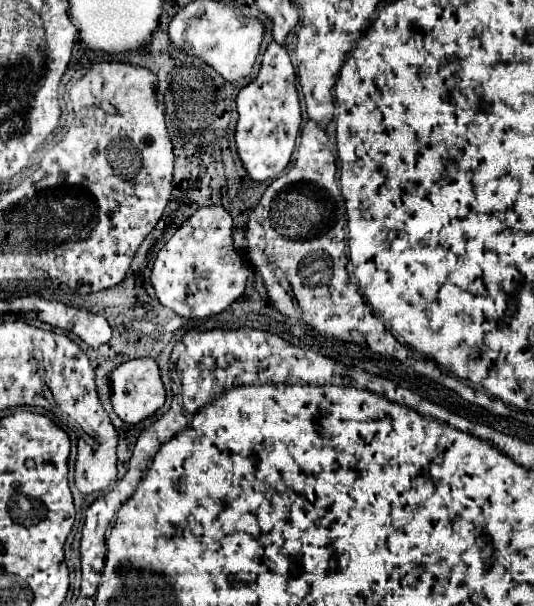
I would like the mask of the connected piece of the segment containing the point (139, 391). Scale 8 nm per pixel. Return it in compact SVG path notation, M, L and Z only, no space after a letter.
M153 358L129 360L113 370L111 374L111 404L117 416L125 424L139 424L141 420L155 414L165 402L165 388L161 382L161 374L157 362Z

